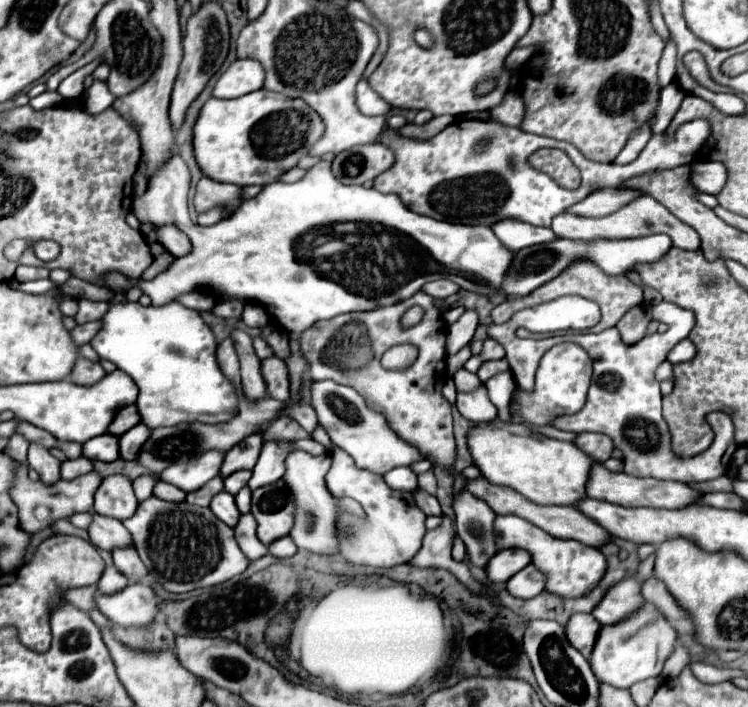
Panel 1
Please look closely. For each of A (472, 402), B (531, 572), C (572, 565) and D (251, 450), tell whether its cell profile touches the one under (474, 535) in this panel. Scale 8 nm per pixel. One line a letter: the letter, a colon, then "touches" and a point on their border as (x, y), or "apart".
A: apart
B: apart
C: touches (494, 533)
D: apart

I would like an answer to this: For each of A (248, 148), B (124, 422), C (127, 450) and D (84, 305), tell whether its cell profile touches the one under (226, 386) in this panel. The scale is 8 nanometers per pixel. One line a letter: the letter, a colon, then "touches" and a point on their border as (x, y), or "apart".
A: apart
B: touches (138, 412)
C: touches (146, 425)
D: touches (106, 312)

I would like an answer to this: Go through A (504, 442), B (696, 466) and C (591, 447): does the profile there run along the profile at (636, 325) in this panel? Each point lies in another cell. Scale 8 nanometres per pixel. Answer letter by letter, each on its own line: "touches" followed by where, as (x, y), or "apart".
A: apart
B: touches (626, 342)
C: apart

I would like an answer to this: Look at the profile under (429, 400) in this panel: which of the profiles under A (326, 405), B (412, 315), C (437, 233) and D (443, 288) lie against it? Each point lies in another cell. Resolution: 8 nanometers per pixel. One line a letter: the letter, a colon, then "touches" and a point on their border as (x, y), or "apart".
A: touches (372, 411)
B: touches (405, 312)
C: touches (359, 311)
D: touches (429, 294)

